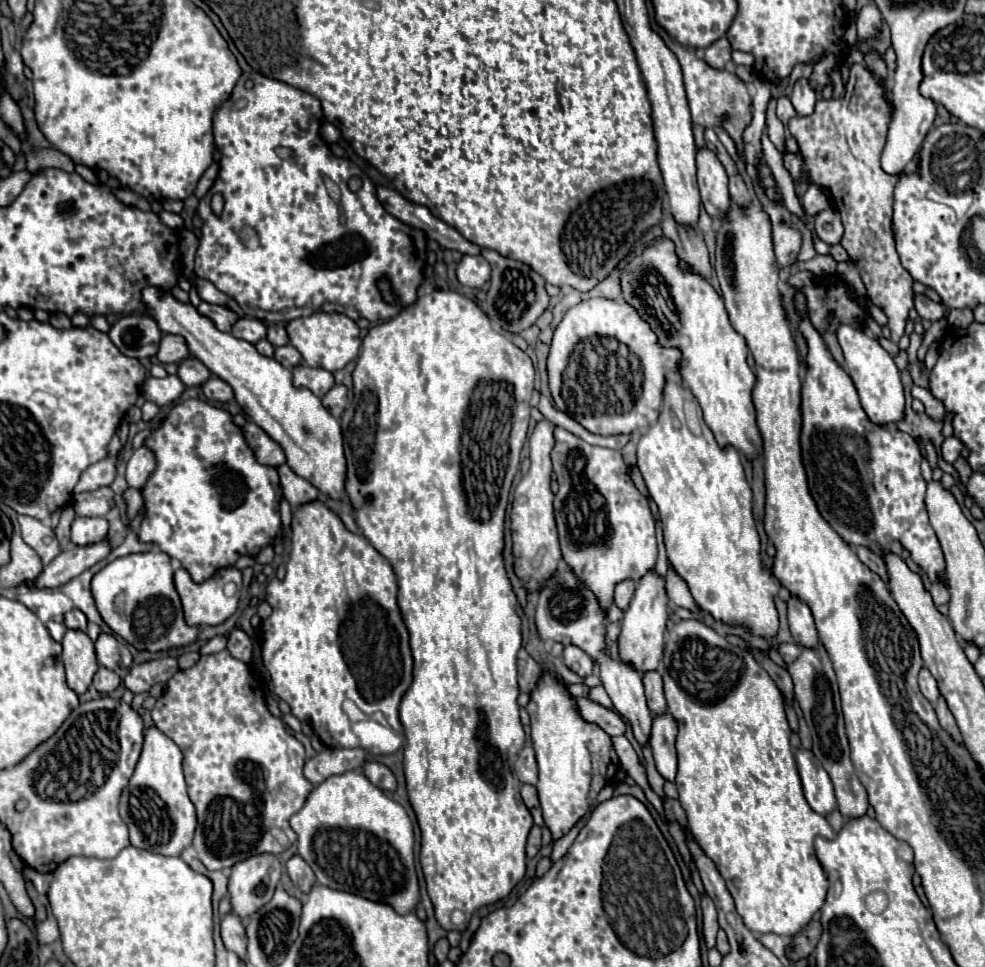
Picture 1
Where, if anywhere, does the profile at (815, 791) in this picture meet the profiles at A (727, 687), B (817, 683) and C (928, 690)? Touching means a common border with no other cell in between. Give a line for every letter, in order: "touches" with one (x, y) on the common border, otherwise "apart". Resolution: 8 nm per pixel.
A: touches (802, 788)
B: touches (828, 775)
C: apart

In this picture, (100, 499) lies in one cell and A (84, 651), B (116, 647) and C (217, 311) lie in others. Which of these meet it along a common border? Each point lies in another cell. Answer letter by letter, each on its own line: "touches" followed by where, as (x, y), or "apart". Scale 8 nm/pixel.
A: apart
B: apart
C: apart

